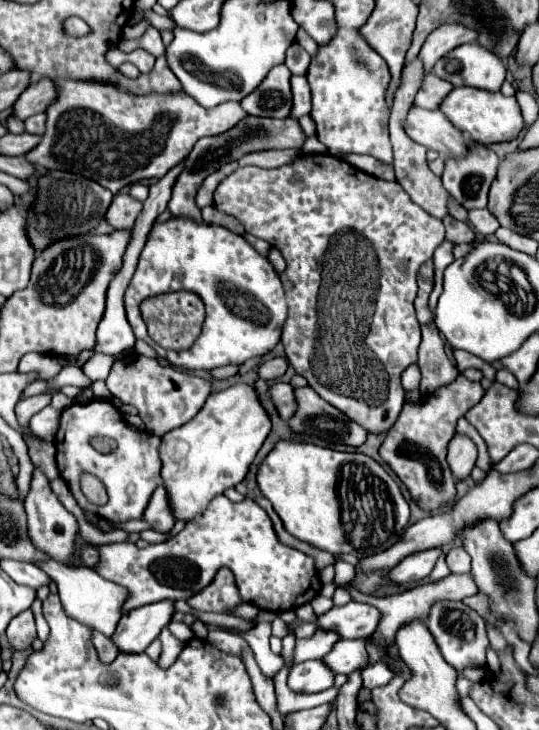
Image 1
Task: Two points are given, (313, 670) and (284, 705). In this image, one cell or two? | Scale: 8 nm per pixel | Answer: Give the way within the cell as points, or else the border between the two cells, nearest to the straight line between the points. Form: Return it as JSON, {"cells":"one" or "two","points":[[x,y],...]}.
{"cells":"two","points":[[290,669],[288,685],[289,688],[293,690],[293,692],[313,694],[317,692],[323,692],[323,690],[328,690],[329,688],[334,687]]}

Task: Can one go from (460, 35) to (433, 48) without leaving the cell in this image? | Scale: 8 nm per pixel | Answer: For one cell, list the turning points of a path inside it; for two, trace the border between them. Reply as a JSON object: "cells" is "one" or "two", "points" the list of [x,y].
{"cells":"one","points":[[445,36]]}

